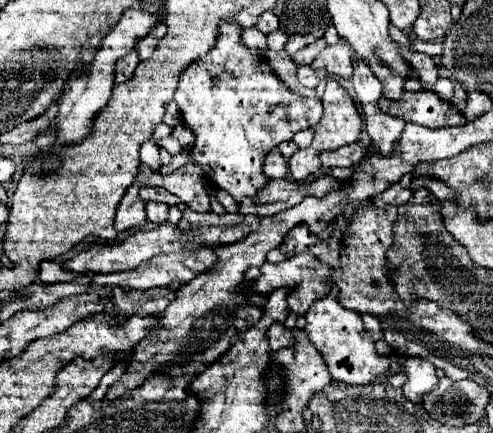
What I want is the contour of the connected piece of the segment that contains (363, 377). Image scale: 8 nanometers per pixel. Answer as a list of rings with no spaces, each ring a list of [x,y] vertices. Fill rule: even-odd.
[[[336,288],[330,290],[330,294],[322,300],[316,300],[308,314],[306,314],[306,334],[308,340],[316,346],[320,356],[324,358],[330,374],[334,380],[348,382],[348,384],[368,384],[376,376],[386,374],[390,370],[390,358],[380,356],[374,348],[374,340],[364,330],[362,316],[346,310],[336,300]]]

